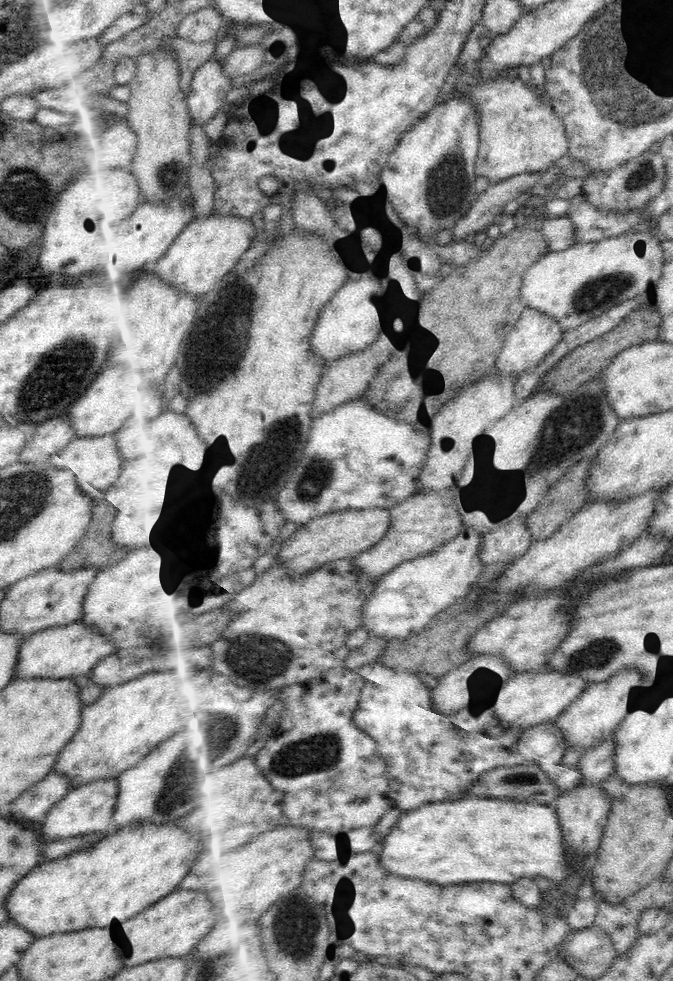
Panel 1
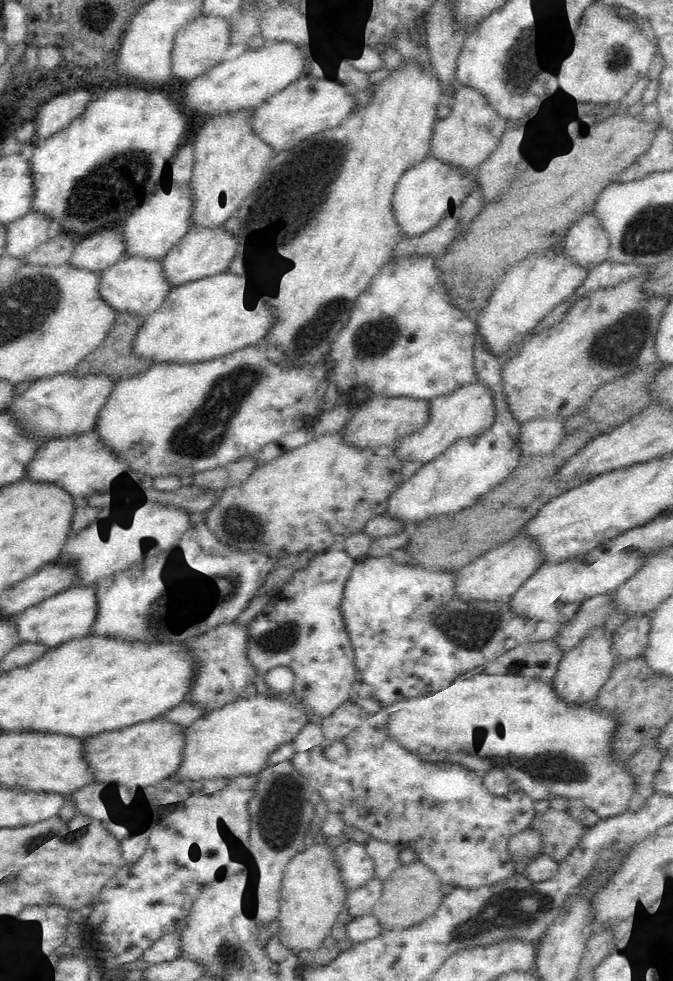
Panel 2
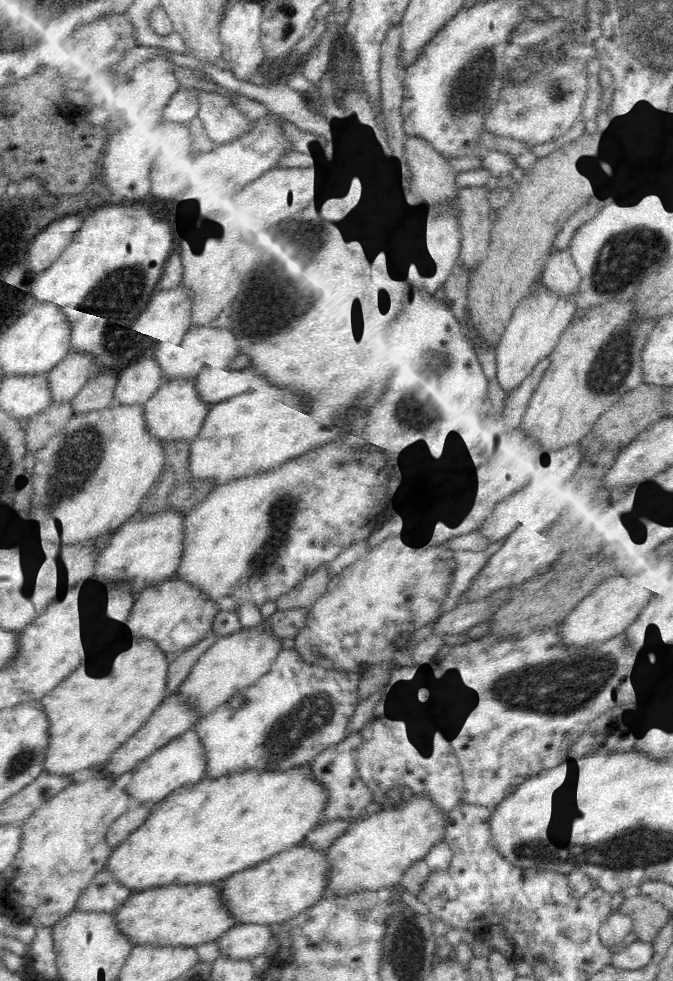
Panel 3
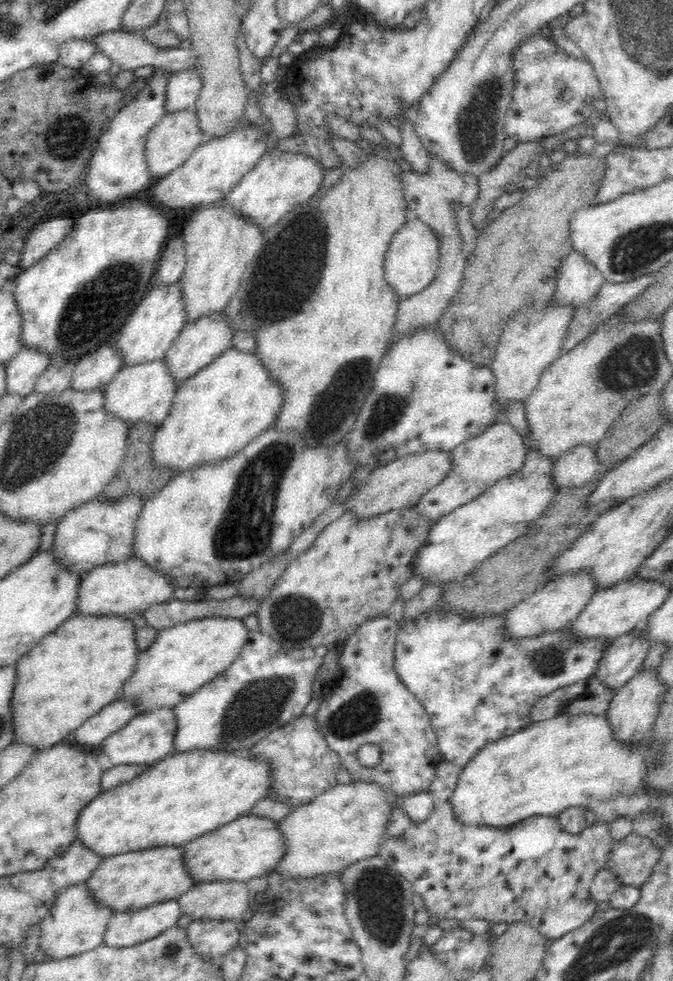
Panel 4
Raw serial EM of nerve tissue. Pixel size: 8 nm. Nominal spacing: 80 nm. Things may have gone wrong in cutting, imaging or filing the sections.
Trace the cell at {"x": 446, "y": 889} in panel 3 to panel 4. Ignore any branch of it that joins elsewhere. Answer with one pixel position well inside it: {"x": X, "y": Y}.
{"x": 530, "y": 871}

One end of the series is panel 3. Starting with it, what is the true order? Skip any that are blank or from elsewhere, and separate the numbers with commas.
3, 2, 4, 1

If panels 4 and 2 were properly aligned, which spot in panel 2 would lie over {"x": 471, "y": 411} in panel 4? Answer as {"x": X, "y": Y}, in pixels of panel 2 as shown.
{"x": 445, "y": 366}

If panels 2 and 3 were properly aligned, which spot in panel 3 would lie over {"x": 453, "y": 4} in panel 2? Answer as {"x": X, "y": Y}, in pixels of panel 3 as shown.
{"x": 380, "y": 75}

